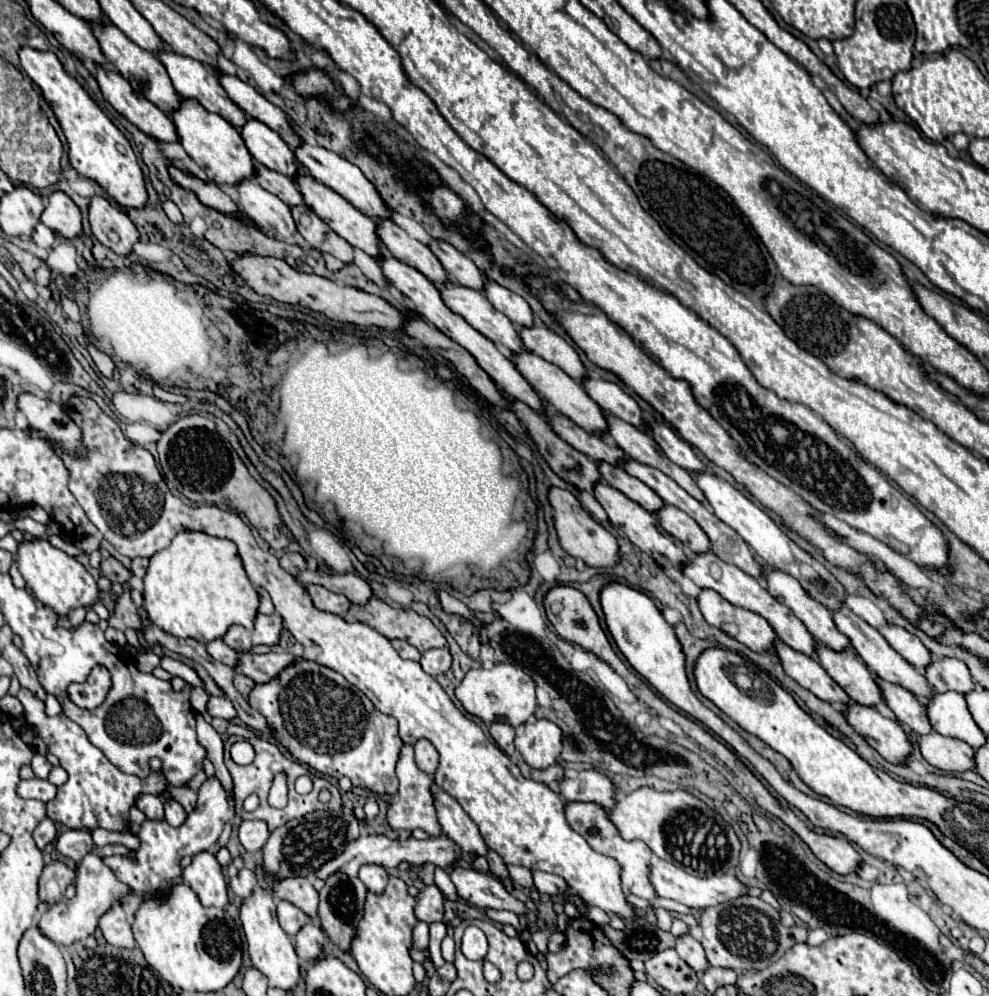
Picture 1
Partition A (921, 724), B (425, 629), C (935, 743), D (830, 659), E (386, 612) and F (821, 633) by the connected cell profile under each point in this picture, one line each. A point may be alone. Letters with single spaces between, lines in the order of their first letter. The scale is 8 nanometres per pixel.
A
B E
C
D
F

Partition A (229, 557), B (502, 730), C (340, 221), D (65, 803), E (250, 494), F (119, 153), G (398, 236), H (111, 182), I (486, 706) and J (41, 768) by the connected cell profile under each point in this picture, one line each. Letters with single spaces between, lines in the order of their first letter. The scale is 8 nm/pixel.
A
B
C
D
E
F H
G
I
J

